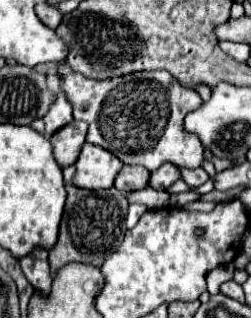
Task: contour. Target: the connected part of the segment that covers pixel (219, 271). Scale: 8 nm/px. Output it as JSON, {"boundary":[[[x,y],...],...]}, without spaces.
{"boundary":[[[231,263],[213,269],[213,271],[207,275],[207,291],[209,291],[211,295],[219,293],[221,283],[225,283],[225,281],[229,281],[229,279],[233,277],[233,269],[235,269],[235,267],[233,267]]]}

